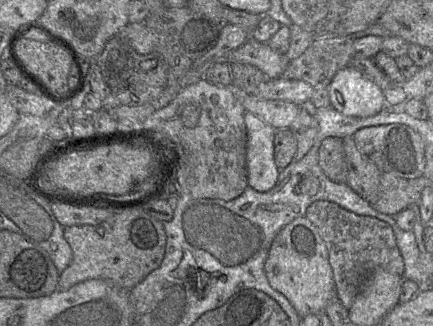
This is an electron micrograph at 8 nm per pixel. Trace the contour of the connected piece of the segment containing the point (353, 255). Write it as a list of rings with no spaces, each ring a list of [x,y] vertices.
[[[325,200],[311,203],[305,216],[318,229],[327,246],[336,297],[346,309],[349,310],[365,280],[374,270],[385,270],[403,277],[404,261],[393,230],[387,223],[370,216],[357,215]]]

